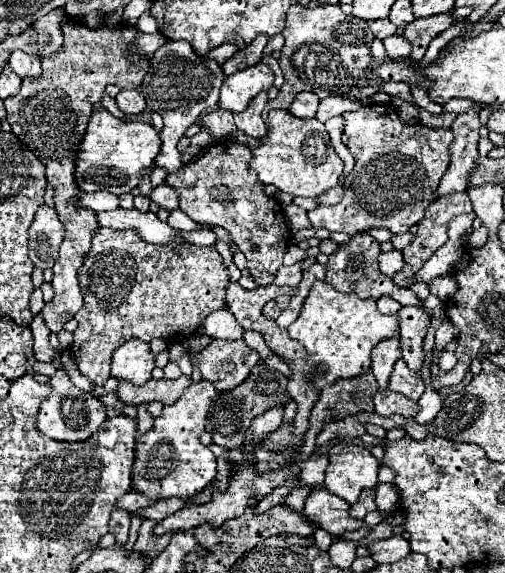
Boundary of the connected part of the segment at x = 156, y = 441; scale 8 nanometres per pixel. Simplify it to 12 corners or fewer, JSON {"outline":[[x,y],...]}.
{"outline":[[213,382],[163,406],[137,442],[135,490],[191,498],[215,478],[201,444]]}

